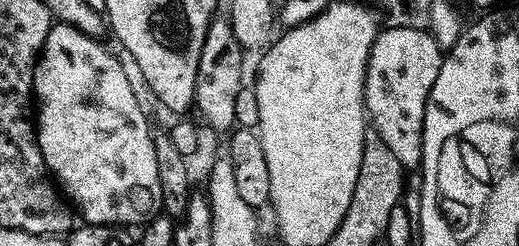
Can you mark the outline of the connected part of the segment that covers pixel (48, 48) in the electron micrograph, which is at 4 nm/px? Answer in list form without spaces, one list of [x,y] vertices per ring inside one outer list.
[[[57,22],[50,29],[46,37],[44,47],[40,51],[40,57],[36,60],[36,71],[32,74],[32,85],[34,88],[34,99],[38,104],[38,110],[34,115],[34,126],[36,128],[36,140],[40,146],[40,152],[44,158],[44,164],[55,182],[62,188],[63,194],[70,200],[71,206],[75,208],[85,224],[106,223],[109,225],[132,225],[137,223],[143,225],[155,215],[161,214],[161,196],[158,177],[158,166],[155,161],[155,149],[153,132],[148,131],[148,119],[144,116],[144,111],[140,108],[140,99],[136,96],[136,91],[132,88],[132,83],[128,80],[128,75],[124,72],[124,67],[100,44],[101,40],[94,35],[87,35],[66,23]]]

